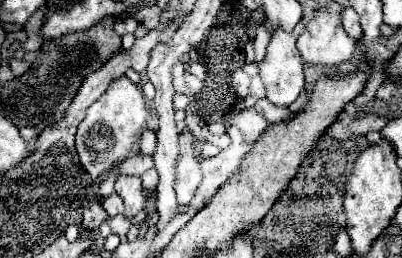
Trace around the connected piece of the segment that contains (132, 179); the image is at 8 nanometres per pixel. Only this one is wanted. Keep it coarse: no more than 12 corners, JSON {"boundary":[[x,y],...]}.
{"boundary":[[119,176],[115,192],[125,202],[125,218],[143,210],[139,176]]}

